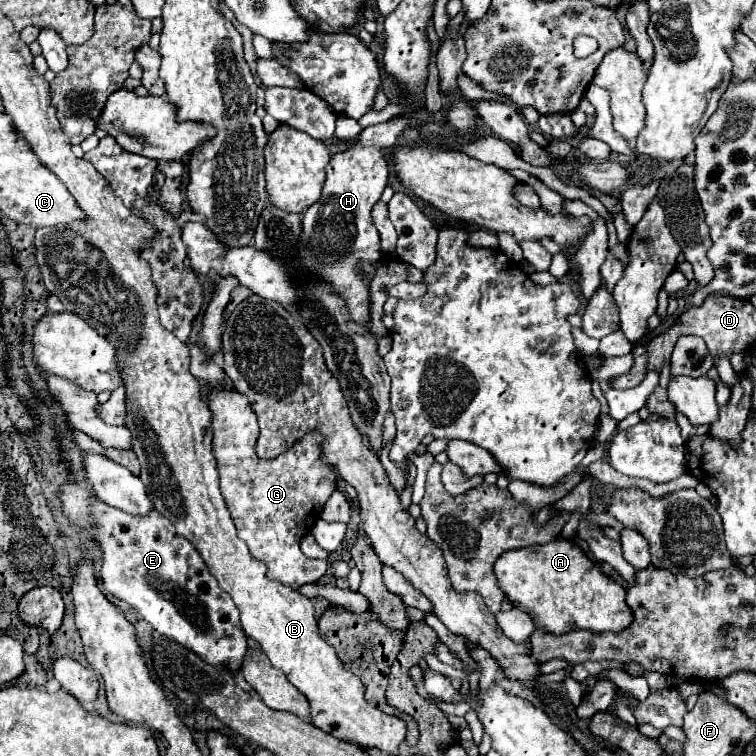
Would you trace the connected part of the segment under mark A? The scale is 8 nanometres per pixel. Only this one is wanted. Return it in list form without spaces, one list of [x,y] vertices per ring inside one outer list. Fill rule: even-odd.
[[[554,539],[546,545],[506,551],[494,563],[494,573],[500,591],[524,609],[536,629],[558,637],[570,631],[620,631],[632,621],[632,611],[626,609],[626,591],[606,577],[600,567],[582,555],[582,549],[568,539]]]

